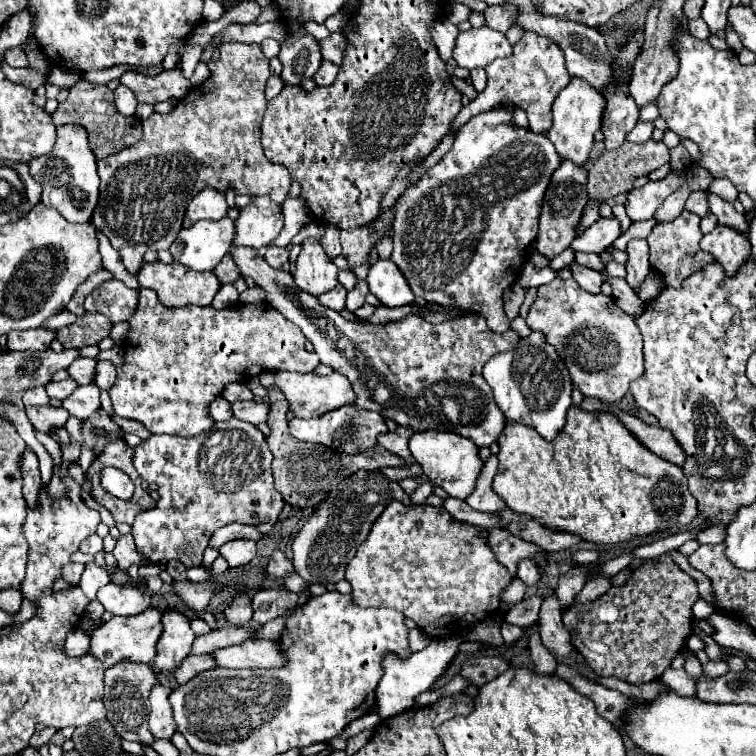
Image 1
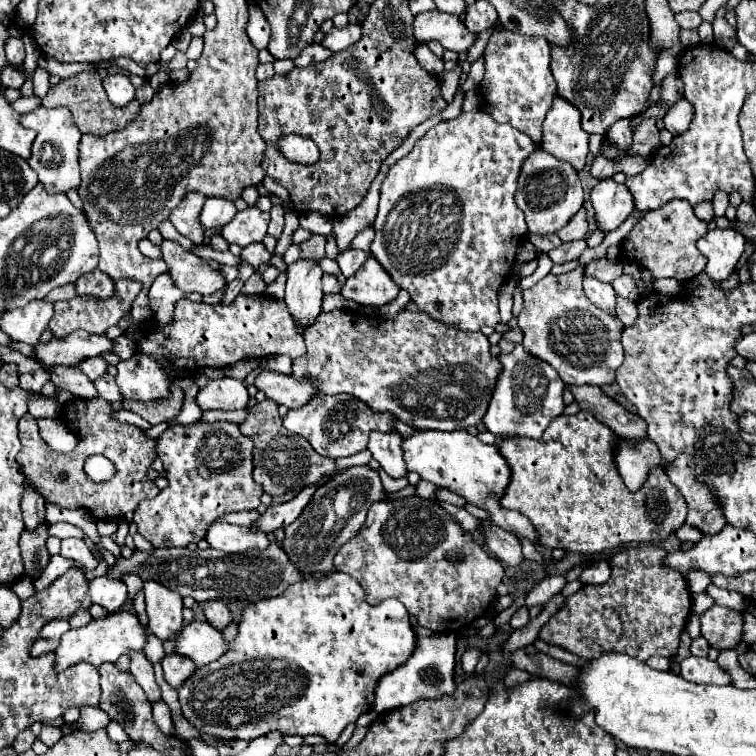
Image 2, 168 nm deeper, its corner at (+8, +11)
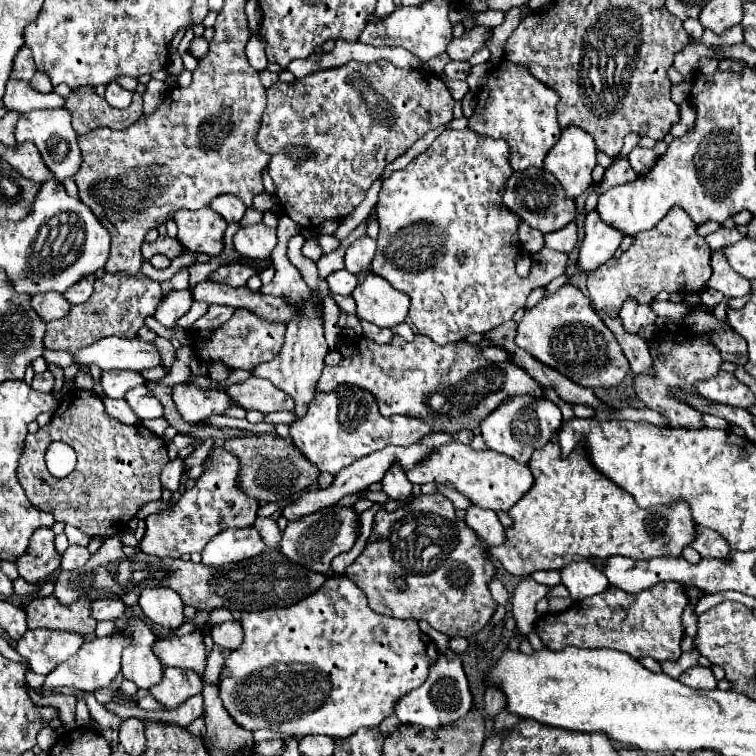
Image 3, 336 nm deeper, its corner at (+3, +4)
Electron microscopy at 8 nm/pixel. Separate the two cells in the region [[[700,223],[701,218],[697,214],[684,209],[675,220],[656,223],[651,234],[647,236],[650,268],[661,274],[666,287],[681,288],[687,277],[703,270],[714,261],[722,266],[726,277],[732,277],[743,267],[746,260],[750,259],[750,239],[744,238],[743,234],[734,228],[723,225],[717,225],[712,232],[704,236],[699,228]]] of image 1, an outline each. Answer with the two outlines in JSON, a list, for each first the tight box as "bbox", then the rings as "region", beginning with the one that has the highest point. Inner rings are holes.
[{"bbox":[647,209,714,288],"region":[[[684,209],[675,220],[656,223],[650,232],[651,234],[647,236],[650,268],[661,274],[666,287],[681,288],[687,277],[714,262],[711,254],[700,250],[700,240],[704,236],[699,228],[700,223],[701,218],[697,214]]]},{"bbox":[700,225,752,277],"region":[[[717,225],[700,240],[700,250],[711,254],[725,271],[726,277],[736,275],[746,260],[750,259],[752,247],[750,239],[743,234],[723,225]]]}]

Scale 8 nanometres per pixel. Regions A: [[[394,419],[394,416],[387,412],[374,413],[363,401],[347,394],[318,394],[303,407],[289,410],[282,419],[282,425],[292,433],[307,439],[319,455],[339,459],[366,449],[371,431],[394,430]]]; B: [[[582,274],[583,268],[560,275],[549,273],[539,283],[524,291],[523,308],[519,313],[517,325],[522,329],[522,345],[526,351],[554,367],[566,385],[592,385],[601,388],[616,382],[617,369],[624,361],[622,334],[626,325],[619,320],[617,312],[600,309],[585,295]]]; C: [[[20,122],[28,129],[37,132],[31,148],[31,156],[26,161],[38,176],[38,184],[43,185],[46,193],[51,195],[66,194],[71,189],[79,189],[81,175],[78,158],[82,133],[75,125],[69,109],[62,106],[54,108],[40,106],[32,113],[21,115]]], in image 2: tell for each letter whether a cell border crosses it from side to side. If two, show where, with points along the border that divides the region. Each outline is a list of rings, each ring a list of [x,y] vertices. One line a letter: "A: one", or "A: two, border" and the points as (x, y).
A: one
B: one
C: one

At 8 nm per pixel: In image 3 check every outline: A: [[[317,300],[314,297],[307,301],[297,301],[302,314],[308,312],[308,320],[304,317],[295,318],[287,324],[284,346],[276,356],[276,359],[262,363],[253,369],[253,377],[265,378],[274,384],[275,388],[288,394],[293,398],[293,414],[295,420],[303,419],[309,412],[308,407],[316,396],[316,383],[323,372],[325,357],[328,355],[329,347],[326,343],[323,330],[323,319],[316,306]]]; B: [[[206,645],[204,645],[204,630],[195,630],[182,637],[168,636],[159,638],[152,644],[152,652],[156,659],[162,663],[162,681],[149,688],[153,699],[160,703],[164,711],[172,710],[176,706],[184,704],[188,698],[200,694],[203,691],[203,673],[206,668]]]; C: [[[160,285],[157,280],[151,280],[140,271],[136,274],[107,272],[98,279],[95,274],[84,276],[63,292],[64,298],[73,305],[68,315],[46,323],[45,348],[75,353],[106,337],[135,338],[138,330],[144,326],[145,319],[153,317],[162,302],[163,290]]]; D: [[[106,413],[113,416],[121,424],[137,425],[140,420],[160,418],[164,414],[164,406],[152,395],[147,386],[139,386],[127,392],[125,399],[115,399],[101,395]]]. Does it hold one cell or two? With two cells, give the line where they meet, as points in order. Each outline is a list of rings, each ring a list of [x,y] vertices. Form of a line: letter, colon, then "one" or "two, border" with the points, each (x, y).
A: one
B: two, border (163, 667), (191, 668), (201, 678)
C: two, border (97, 279), (92, 286), (93, 291), (89, 298), (82, 303), (73, 305)
D: two, border (125, 398), (127, 404), (141, 419)

